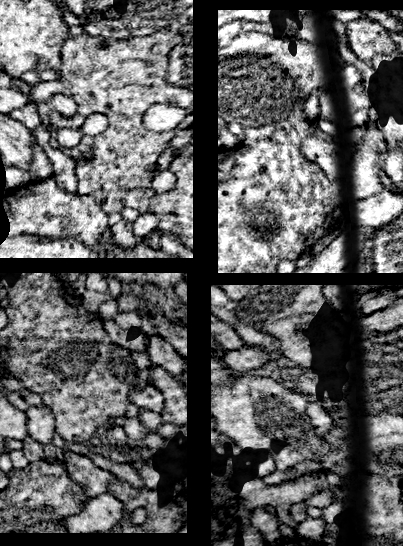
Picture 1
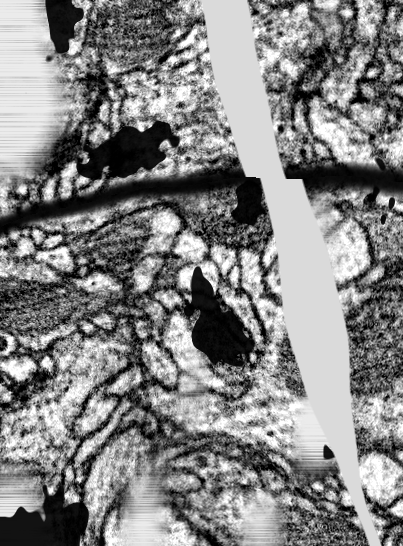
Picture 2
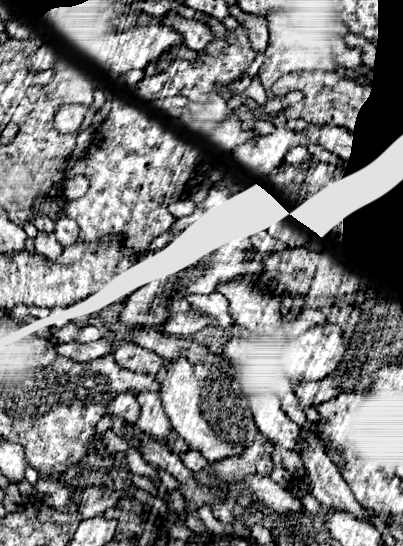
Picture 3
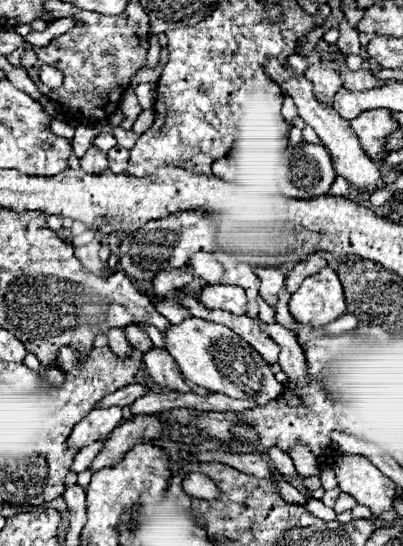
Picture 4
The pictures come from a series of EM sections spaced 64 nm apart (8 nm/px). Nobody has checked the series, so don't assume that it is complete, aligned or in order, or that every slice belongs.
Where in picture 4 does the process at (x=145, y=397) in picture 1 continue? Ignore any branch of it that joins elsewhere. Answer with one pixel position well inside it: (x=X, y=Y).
(x=138, y=337)

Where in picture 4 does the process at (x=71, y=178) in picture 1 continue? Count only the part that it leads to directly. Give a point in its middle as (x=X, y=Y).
(x=63, y=128)

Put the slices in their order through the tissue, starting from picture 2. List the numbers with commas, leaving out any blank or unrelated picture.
2, 4, 3, 1

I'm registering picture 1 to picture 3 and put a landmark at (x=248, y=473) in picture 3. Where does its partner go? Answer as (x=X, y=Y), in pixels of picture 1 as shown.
(x=322, y=480)

